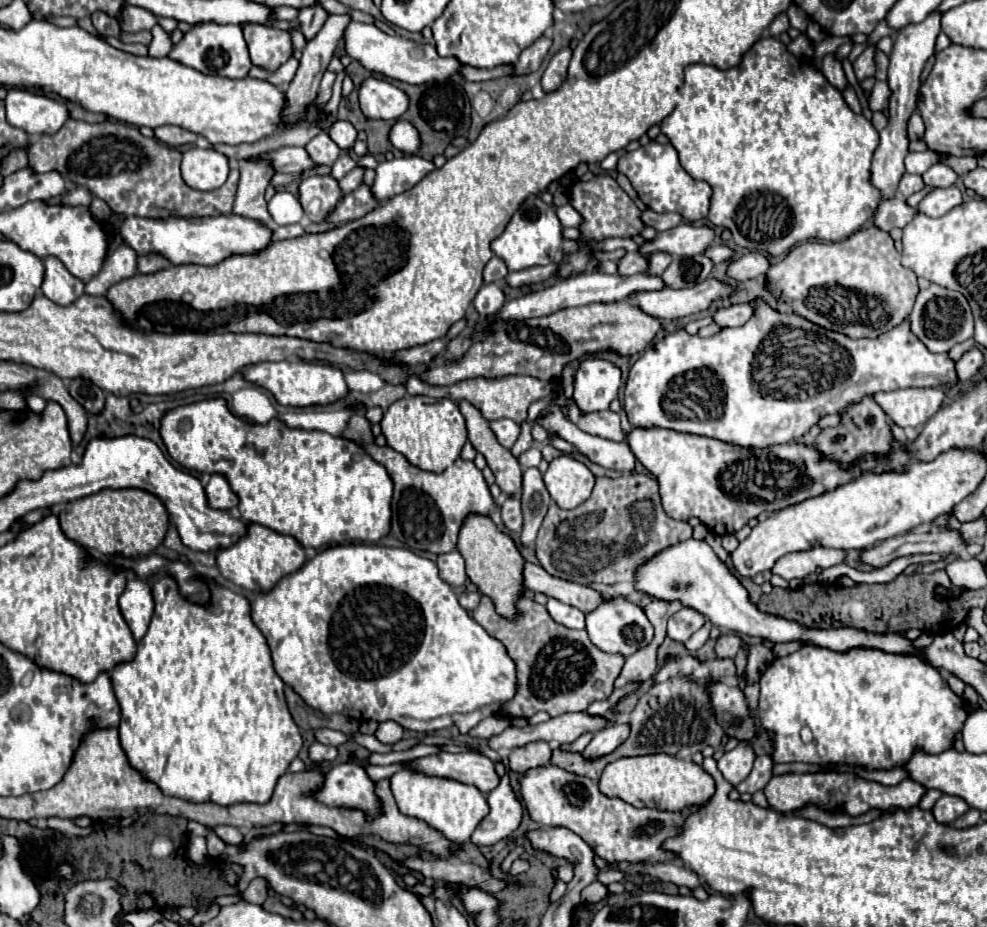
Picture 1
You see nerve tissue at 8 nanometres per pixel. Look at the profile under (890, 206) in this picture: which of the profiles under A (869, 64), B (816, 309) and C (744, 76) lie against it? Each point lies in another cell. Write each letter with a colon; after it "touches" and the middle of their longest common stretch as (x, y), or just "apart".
A: apart
B: touches (879, 228)
C: touches (874, 212)

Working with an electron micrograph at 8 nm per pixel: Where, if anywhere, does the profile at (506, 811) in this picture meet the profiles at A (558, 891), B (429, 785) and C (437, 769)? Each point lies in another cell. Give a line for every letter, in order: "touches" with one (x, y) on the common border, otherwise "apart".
A: apart
B: touches (483, 818)
C: touches (494, 787)

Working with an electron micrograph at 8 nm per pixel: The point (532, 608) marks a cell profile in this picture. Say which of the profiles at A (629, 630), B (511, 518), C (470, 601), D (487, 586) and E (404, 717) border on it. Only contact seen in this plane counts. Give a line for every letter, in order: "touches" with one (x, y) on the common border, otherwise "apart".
A: touches (601, 649)
B: apart
C: touches (478, 603)
D: touches (499, 613)
E: touches (506, 654)

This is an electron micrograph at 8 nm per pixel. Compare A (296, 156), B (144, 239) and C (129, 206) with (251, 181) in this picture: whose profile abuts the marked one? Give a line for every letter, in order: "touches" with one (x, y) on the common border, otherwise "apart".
A: touches (271, 162)
B: touches (249, 217)
C: touches (236, 187)

